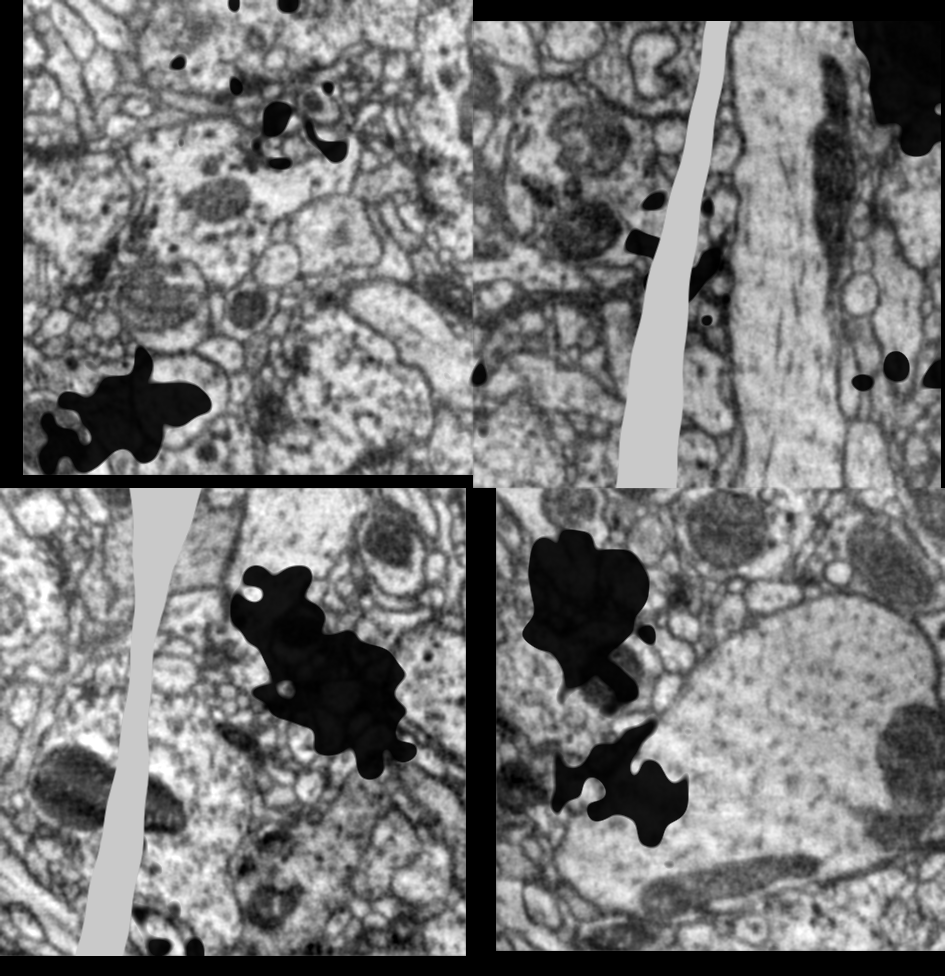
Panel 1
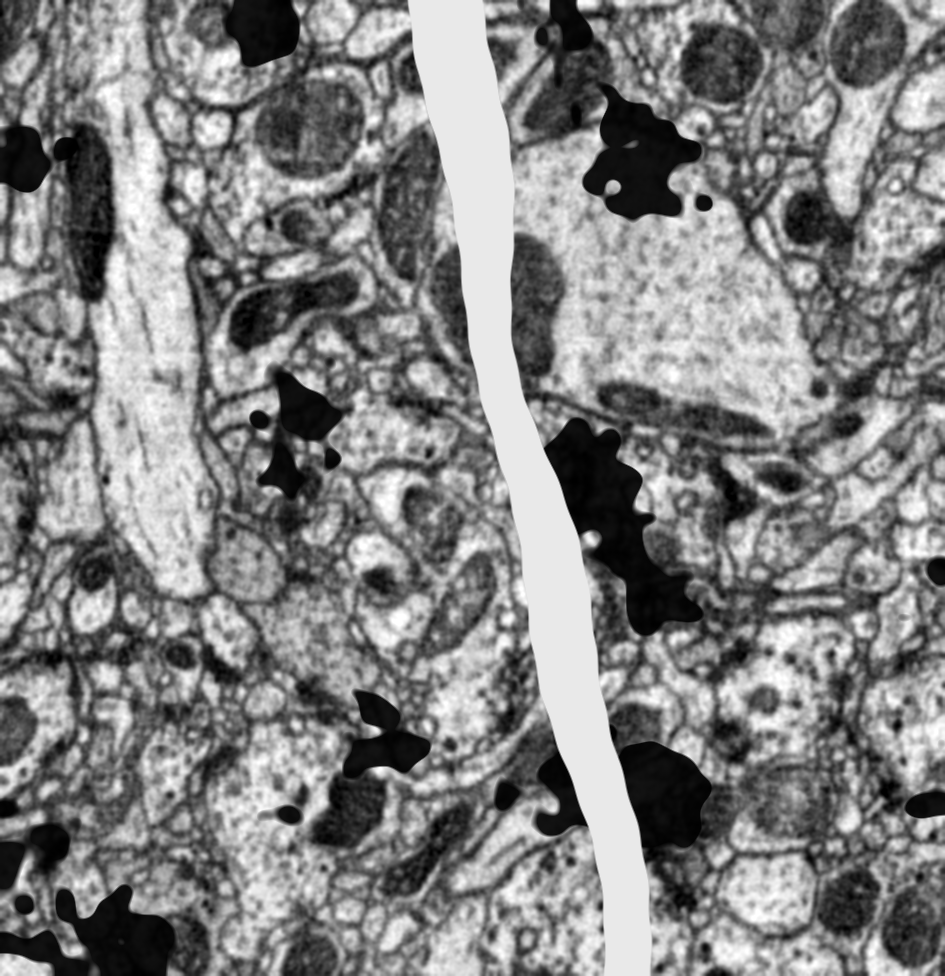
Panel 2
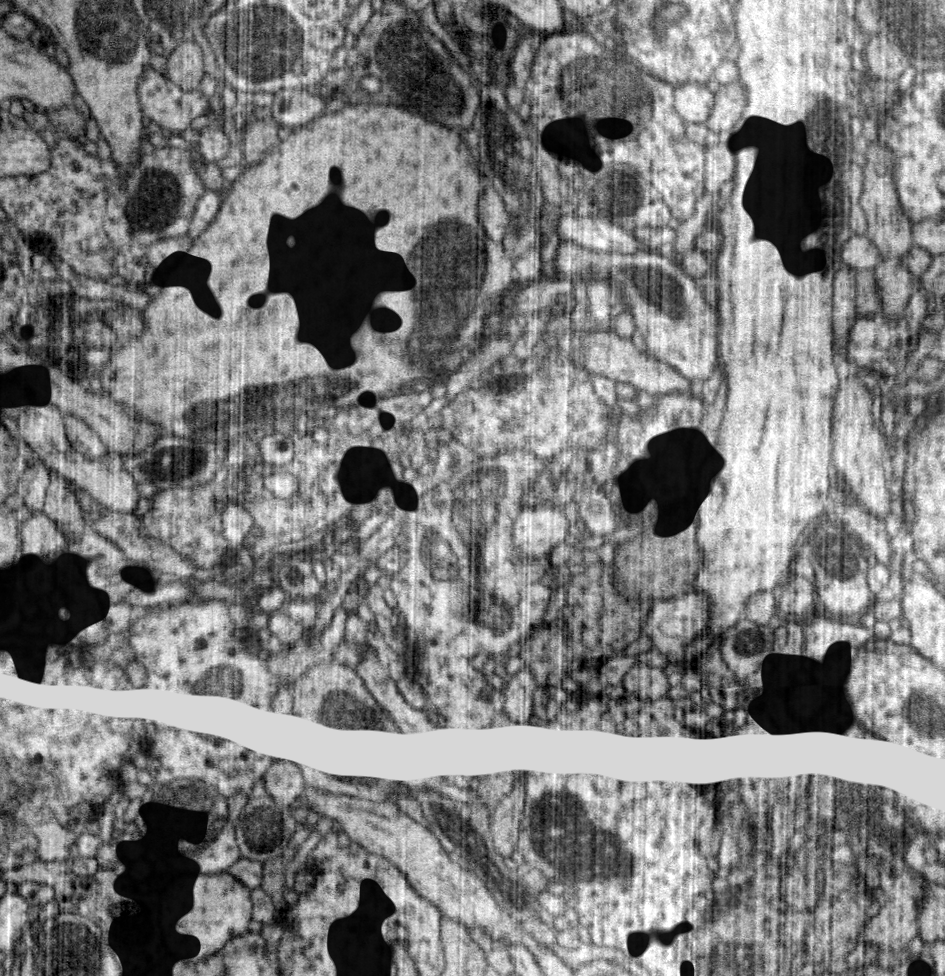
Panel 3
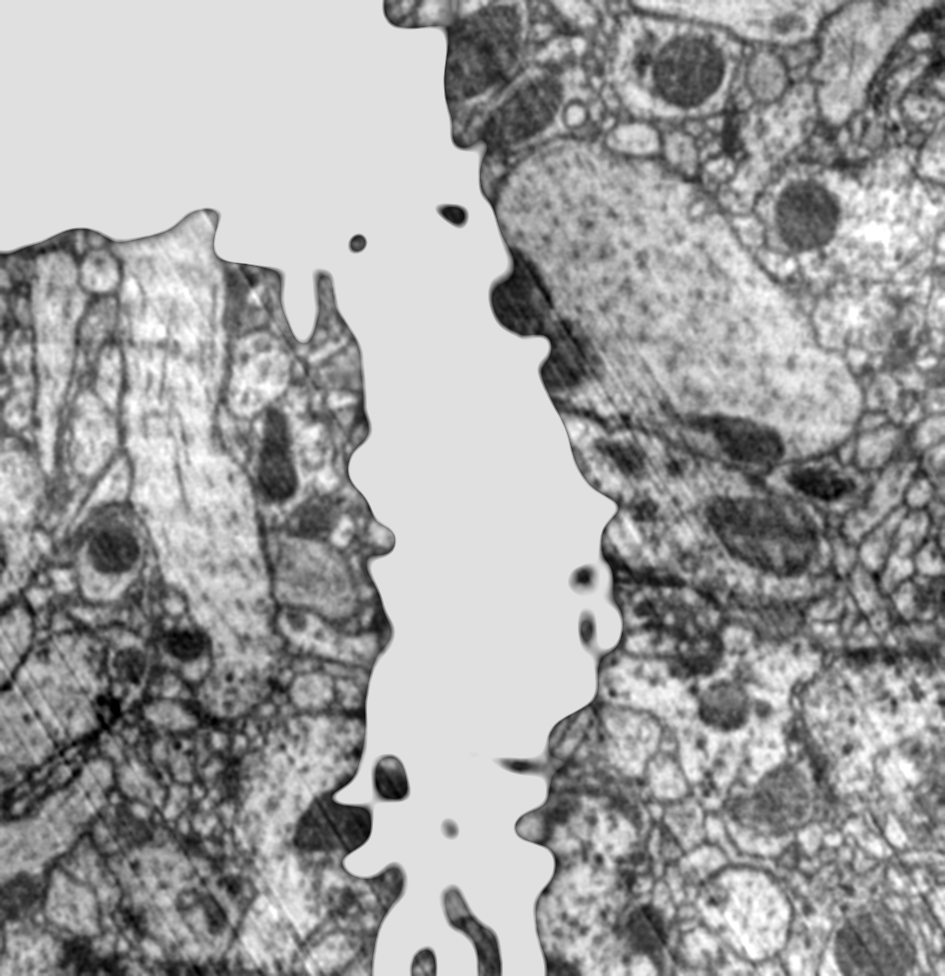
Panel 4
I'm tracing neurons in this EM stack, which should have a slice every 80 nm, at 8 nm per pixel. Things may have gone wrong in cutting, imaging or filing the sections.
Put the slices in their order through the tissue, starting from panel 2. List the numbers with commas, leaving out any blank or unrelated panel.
2, 3, 1, 4

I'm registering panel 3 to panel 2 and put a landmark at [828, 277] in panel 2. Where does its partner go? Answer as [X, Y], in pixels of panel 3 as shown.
[139, 261]

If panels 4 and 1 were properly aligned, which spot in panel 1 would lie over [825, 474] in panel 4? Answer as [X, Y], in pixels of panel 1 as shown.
[585, 932]

